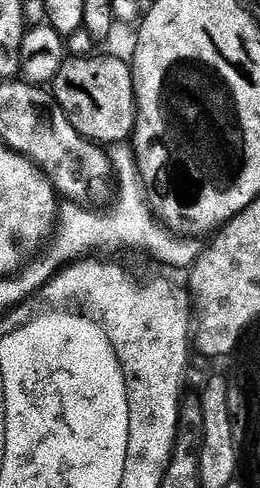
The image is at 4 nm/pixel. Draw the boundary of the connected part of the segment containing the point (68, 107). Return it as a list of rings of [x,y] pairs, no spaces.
[[[67,57],[54,78],[52,93],[72,128],[89,142],[125,143],[133,135],[138,105],[134,103],[134,72],[127,59]]]

